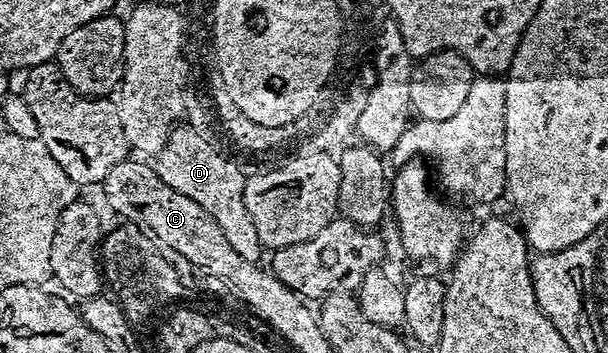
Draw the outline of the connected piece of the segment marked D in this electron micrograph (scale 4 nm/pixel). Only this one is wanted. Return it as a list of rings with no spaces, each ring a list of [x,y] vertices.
[[[184,138],[181,142],[176,142],[171,145],[172,159],[162,166],[160,178],[166,180],[166,184],[170,184],[170,188],[174,188],[174,192],[182,192],[182,196],[190,196],[190,200],[194,200],[194,204],[206,208],[206,212],[214,220],[214,224],[218,224],[218,228],[222,228],[222,236],[226,236],[230,248],[234,248],[234,252],[238,252],[238,256],[242,256],[242,260],[259,263],[262,247],[258,228],[254,228],[252,217],[246,206],[246,196],[244,195],[246,174],[243,174],[230,159],[223,158],[210,143],[203,142],[200,138]]]

